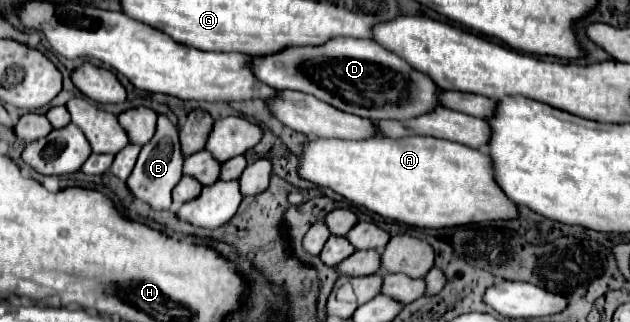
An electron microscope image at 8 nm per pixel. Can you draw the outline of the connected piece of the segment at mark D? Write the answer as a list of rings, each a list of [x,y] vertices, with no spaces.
[[[334,38],[322,46],[288,48],[272,56],[254,58],[252,70],[260,82],[276,90],[308,92],[338,110],[368,120],[408,120],[440,108],[440,88],[434,80],[416,68],[412,70],[404,58],[374,40]]]

